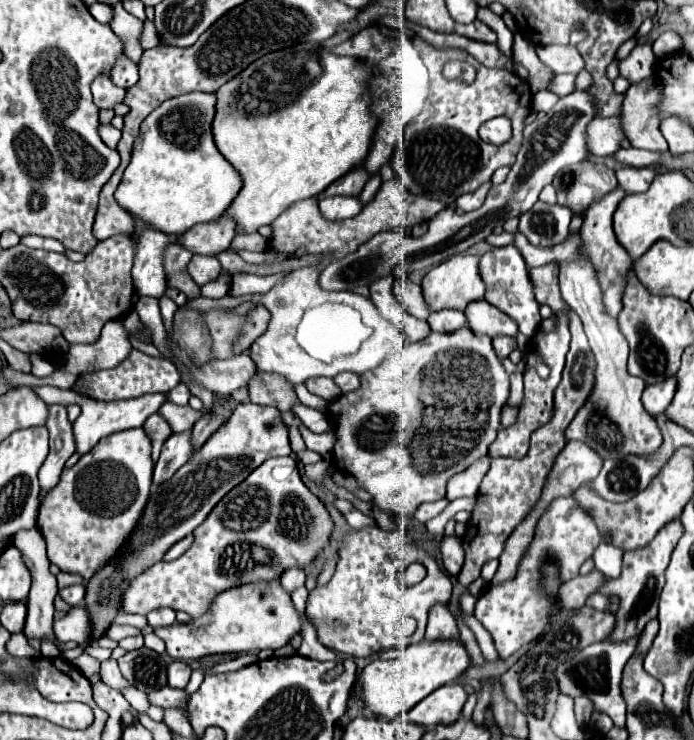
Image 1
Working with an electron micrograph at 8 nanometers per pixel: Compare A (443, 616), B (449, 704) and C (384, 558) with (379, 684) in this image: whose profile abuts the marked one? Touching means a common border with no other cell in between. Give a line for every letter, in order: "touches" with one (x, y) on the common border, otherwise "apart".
A: touches (440, 638)
B: touches (430, 693)
C: touches (415, 642)

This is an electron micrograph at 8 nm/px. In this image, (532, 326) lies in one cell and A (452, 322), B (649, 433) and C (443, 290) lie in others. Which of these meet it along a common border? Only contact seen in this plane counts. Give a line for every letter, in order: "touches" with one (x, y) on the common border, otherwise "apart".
A: apart
B: touches (521, 255)
C: touches (482, 277)

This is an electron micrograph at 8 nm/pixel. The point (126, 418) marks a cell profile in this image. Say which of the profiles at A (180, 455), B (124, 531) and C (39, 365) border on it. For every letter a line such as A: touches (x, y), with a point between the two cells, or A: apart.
A: apart
B: touches (109, 435)
C: apart

